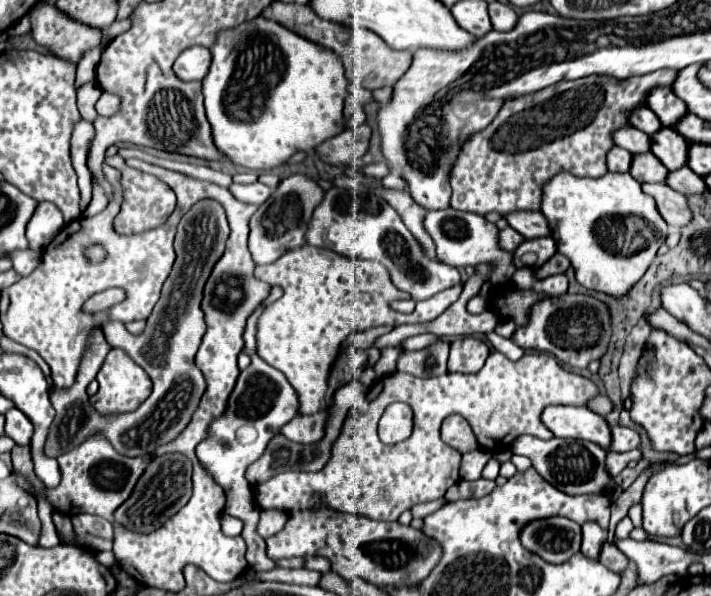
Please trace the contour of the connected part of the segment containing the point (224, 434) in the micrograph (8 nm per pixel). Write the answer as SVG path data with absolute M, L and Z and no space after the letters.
M254 356L252 364L240 372L238 382L228 398L226 410L212 420L208 428L208 438L204 438L196 446L196 456L204 470L220 484L226 492L226 508L224 512L230 516L236 516L244 520L242 536L248 544L246 560L256 572L266 572L276 568L276 564L266 556L266 542L256 534L256 522L260 508L254 504L252 488L246 480L246 470L252 462L256 462L268 442L280 434L282 426L288 424L298 410L298 398L294 388L288 384L286 376L282 372L276 372L272 366L268 366L262 358Z

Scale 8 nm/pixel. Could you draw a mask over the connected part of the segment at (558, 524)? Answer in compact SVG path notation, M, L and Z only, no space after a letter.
M546 518L530 522L522 532L522 546L546 562L562 564L580 552L582 528L568 518Z

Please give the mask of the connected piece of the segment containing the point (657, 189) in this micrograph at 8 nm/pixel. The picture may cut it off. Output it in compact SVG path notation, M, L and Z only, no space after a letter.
M644 184L642 190L656 200L660 214L670 226L682 228L692 220L692 210L684 194L672 190L666 184Z

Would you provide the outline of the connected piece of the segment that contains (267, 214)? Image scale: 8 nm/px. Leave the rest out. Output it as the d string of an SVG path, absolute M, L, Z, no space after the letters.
M292 174L280 182L274 194L256 210L250 220L250 240L248 250L256 264L272 264L286 250L306 246L306 230L308 220L316 206L324 200L324 190L306 174Z

